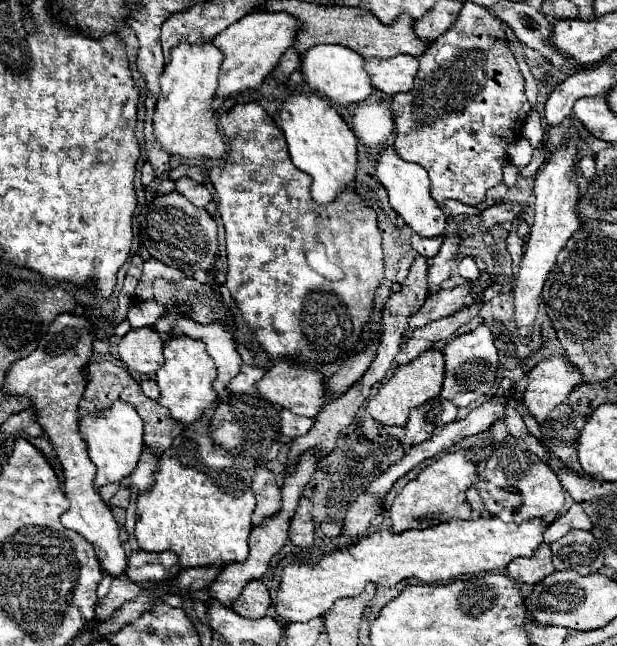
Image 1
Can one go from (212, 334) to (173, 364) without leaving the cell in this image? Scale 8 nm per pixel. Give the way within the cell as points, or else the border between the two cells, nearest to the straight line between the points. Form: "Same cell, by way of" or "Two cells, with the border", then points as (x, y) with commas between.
Two cells, with the border (176, 335), (186, 335), (204, 342), (208, 354), (214, 359), (217, 366), (217, 378), (216, 382), (214, 382), (214, 388), (217, 395), (220, 396)

